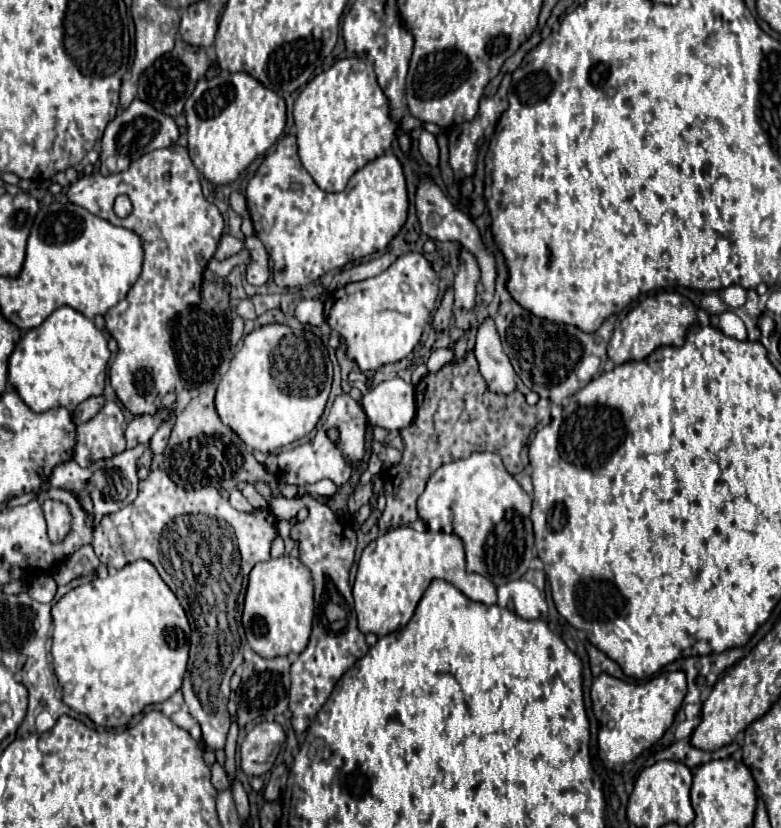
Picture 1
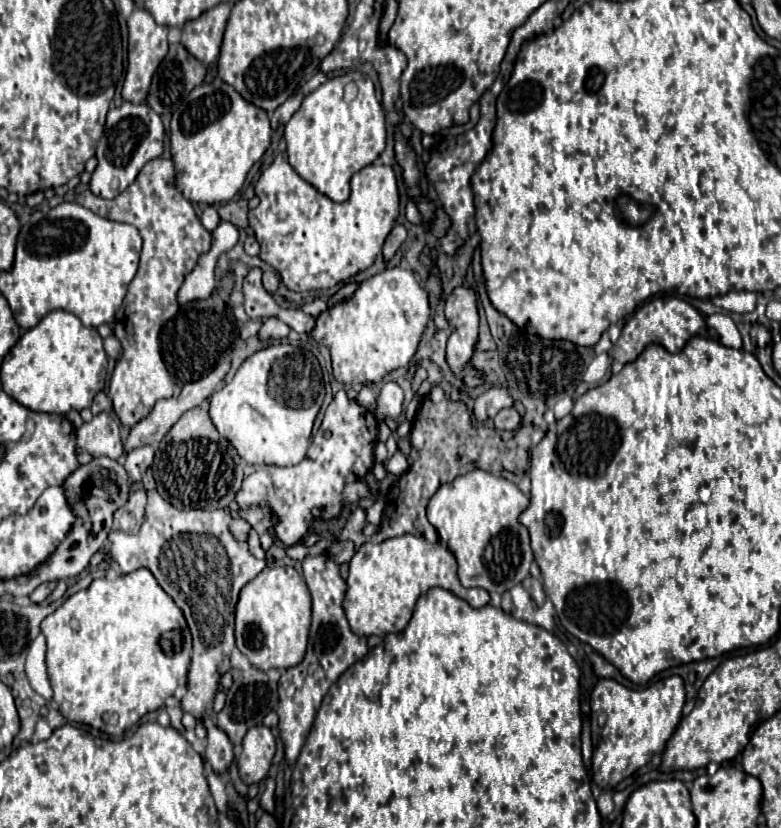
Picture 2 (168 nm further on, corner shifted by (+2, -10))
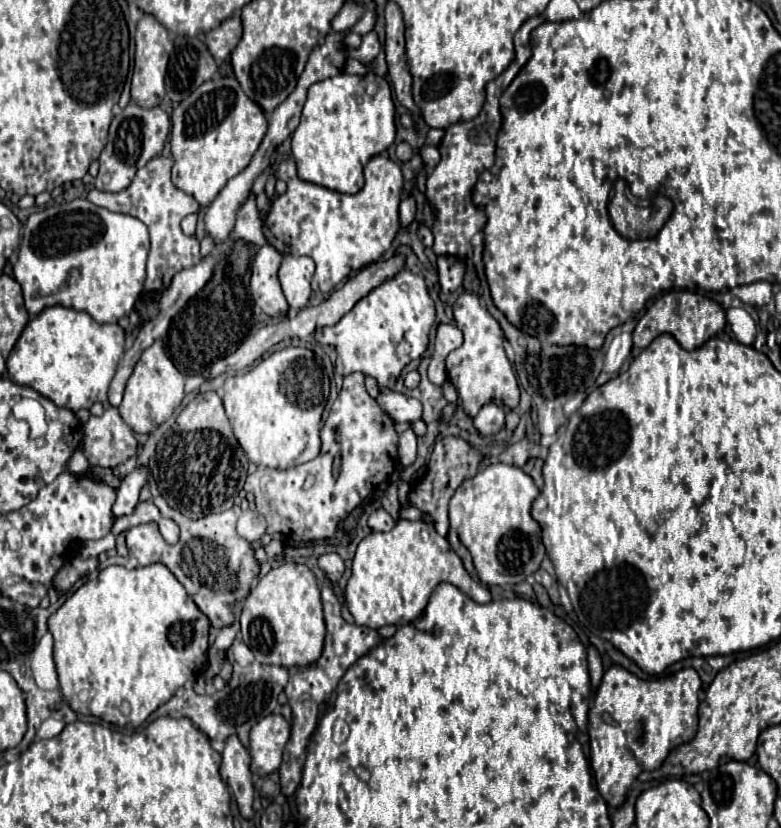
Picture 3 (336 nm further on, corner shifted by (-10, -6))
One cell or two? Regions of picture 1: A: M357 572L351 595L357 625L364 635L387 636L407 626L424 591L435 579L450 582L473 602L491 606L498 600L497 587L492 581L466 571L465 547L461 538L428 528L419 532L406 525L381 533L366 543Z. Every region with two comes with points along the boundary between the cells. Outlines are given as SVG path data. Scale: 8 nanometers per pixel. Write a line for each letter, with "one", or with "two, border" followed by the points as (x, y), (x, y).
A: one

